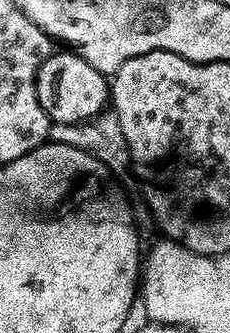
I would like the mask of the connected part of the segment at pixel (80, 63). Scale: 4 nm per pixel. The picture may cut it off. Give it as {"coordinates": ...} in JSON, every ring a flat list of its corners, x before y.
{"coordinates":[[69,49,55,50,54,54,42,60,36,77,36,93,44,113,48,113,51,124,83,123,85,119,95,119,107,110,110,103,110,83,84,57]]}

